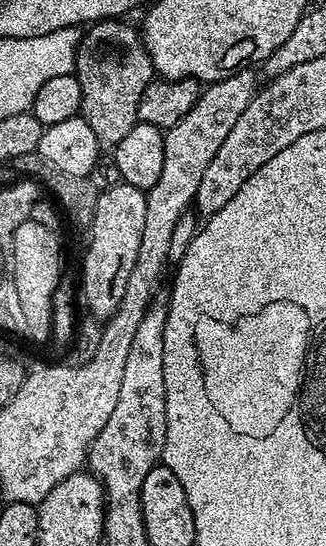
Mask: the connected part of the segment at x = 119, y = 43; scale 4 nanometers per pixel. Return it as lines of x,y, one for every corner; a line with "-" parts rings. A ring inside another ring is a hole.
126,20
93,23
78,45
73,74
80,80
80,117
92,127
99,147
113,148
120,144
139,122
140,96
144,96
144,88
156,77
139,31
135,27
133,30

